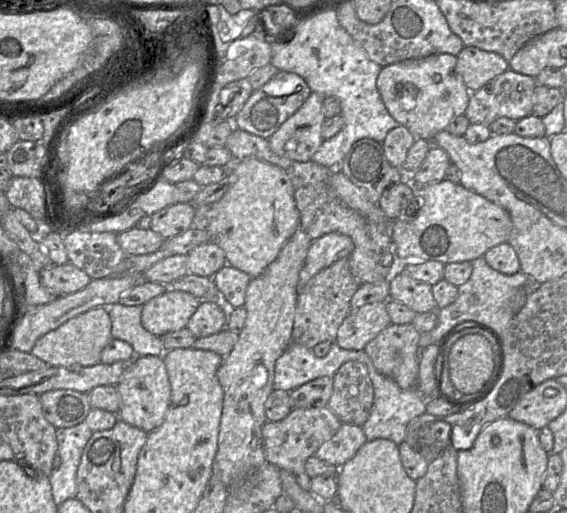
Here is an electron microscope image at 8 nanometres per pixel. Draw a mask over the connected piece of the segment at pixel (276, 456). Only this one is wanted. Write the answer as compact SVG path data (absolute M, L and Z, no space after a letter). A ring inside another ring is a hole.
M327 407L293 409L281 421L266 421L262 427L263 450L267 463L292 474L298 485L310 492L311 478L306 474L305 462L318 448L331 439L341 427L342 422Z

